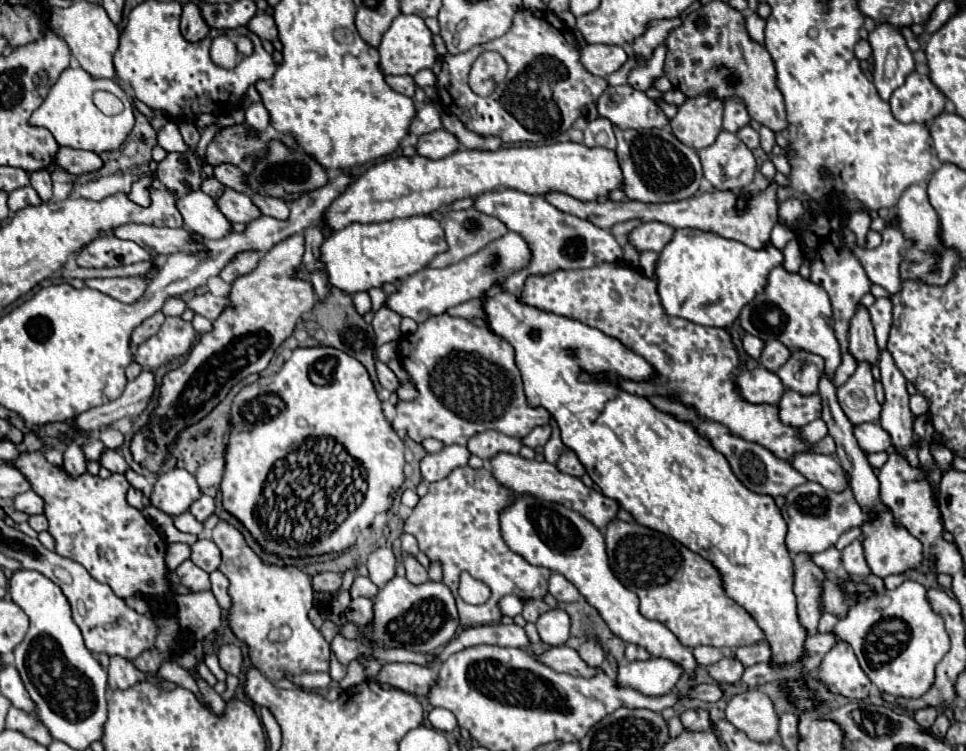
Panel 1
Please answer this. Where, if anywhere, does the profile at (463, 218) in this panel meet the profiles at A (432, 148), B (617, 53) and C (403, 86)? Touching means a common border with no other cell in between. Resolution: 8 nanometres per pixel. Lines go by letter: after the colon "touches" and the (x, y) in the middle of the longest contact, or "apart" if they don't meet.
A: apart
B: apart
C: apart

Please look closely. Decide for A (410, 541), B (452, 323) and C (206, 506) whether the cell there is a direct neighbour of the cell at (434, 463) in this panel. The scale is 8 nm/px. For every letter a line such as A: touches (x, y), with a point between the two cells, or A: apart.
A: apart
B: touches (457, 444)
C: apart

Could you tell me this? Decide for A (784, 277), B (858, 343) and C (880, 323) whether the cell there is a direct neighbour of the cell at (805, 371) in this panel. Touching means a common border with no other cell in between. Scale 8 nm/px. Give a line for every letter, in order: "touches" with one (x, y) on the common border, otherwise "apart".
A: touches (814, 353)
B: apart
C: apart

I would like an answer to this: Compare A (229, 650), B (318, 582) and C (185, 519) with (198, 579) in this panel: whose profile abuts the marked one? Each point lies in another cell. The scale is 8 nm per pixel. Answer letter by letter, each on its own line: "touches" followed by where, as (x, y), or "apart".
A: apart
B: apart
C: apart

